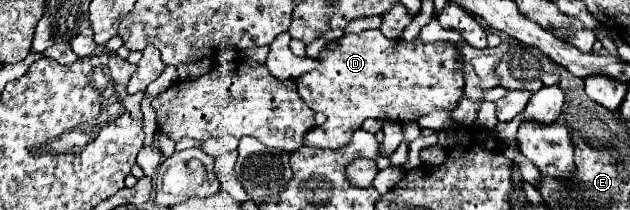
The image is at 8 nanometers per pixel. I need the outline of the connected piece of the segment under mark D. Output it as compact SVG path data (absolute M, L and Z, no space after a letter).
M369 29L357 35L343 35L341 39L337 39L337 45L333 49L325 47L317 59L319 65L313 71L295 79L297 91L306 105L314 112L327 113L325 125L315 127L305 137L305 145L343 149L345 145L349 145L351 135L361 129L363 121L369 117L397 123L415 123L419 117L431 111L453 111L463 97L463 59L453 43L423 43L419 37L411 43L391 41L385 39L379 29Z

